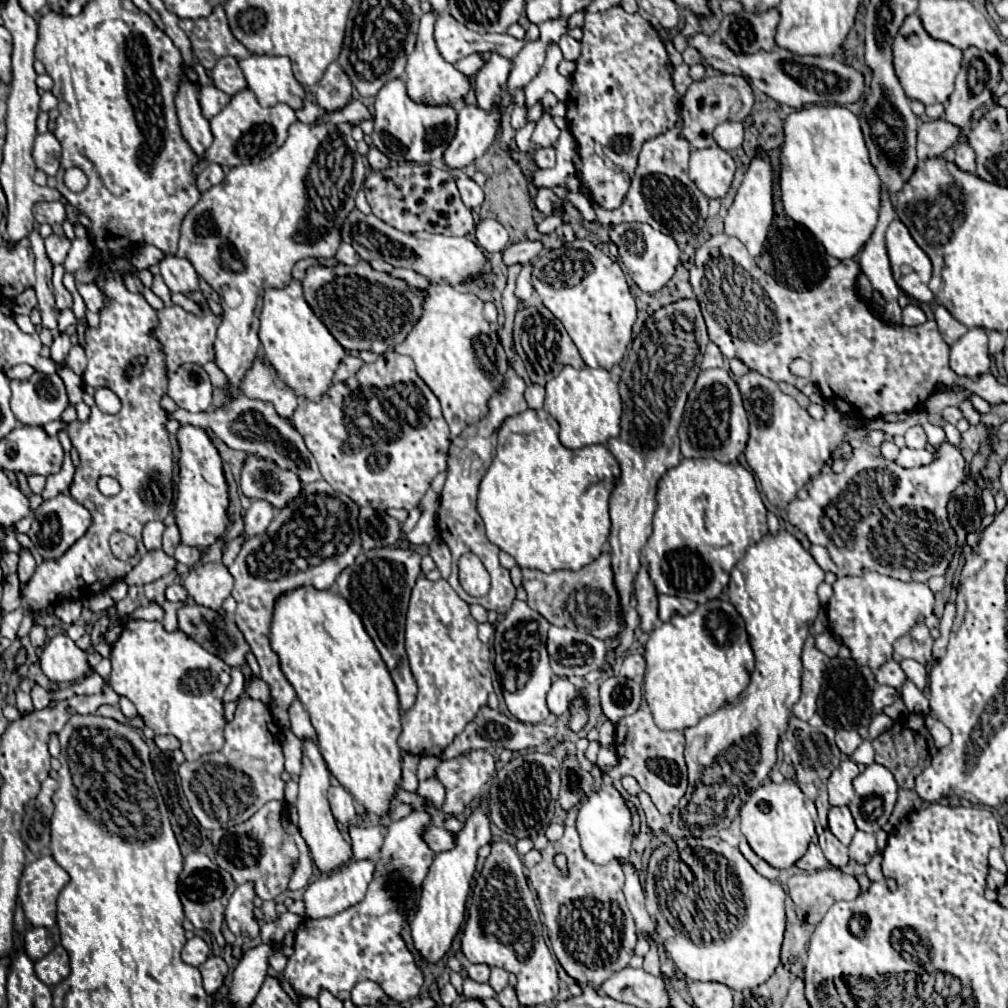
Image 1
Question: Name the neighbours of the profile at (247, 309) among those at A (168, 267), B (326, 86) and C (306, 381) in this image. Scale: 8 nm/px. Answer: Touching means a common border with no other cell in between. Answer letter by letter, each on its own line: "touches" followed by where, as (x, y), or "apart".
A: touches (190, 262)
B: touches (338, 109)
C: touches (262, 305)

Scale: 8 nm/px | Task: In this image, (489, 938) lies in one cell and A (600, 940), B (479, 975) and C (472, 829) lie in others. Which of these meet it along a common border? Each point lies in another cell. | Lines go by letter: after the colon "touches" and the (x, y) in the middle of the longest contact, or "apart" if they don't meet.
A: touches (535, 897)
B: touches (478, 963)
C: touches (468, 900)

